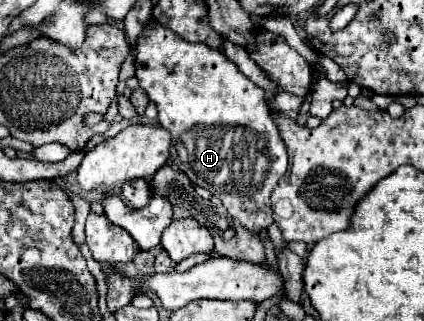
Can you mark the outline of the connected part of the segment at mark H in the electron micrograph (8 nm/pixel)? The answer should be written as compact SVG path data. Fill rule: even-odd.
M150 23L136 47L136 77L140 87L148 93L150 101L158 107L158 121L172 135L170 161L184 169L190 181L198 187L208 189L216 195L226 211L236 217L250 233L260 233L272 225L270 195L274 185L282 179L288 169L286 147L278 135L278 129L270 117L266 105L266 93L254 85L242 71L228 61L222 51L210 49L208 45L196 45L178 37L172 29Z

